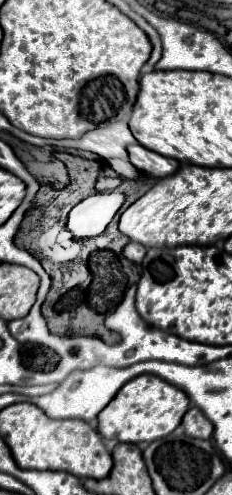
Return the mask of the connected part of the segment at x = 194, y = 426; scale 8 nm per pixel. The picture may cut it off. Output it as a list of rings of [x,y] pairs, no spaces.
[[[191,407],[185,417],[183,417],[183,423],[185,427],[185,435],[191,435],[191,437],[197,437],[197,439],[209,439],[213,429],[211,429],[211,421],[195,407]]]

